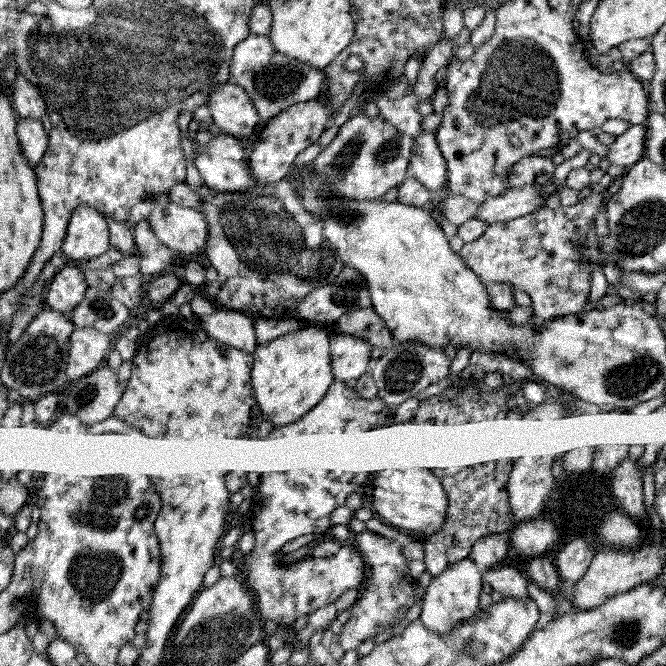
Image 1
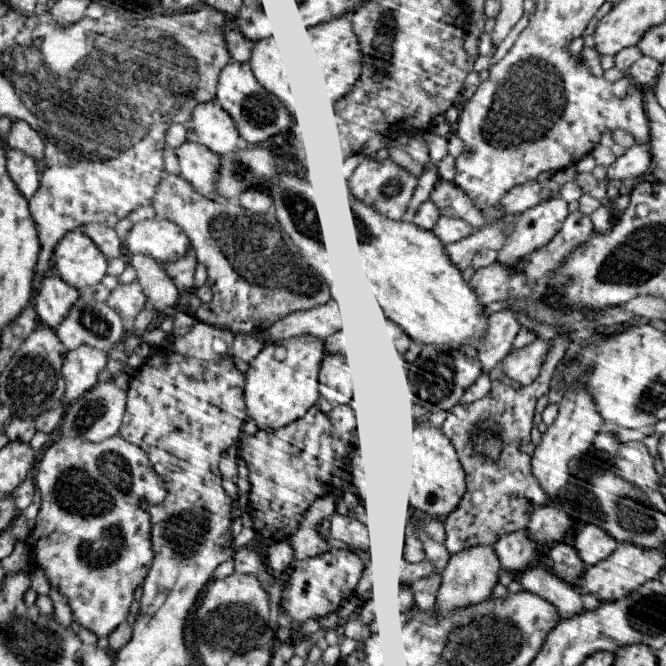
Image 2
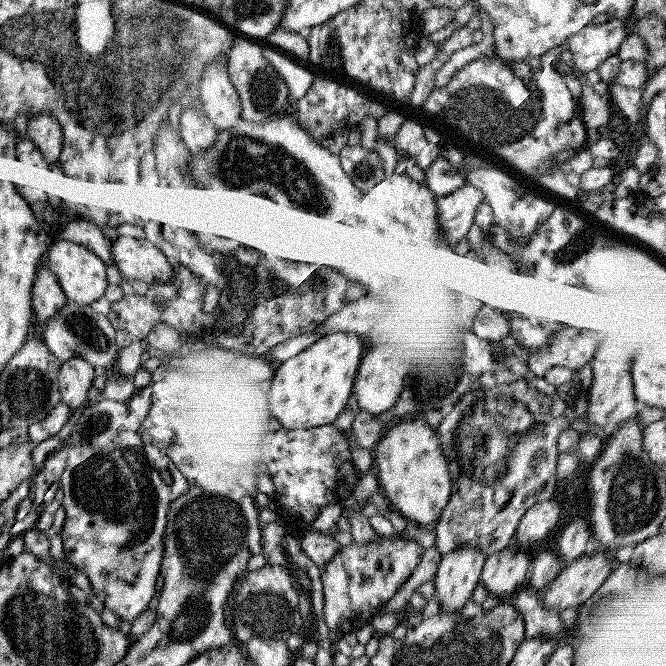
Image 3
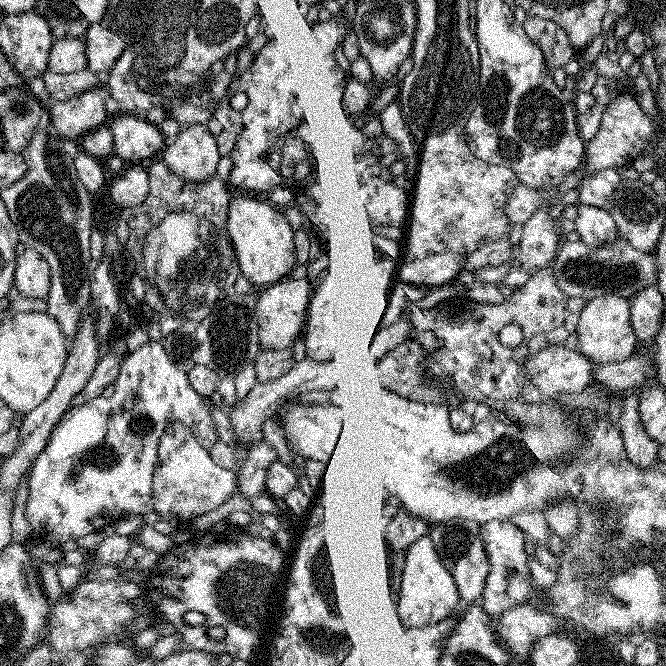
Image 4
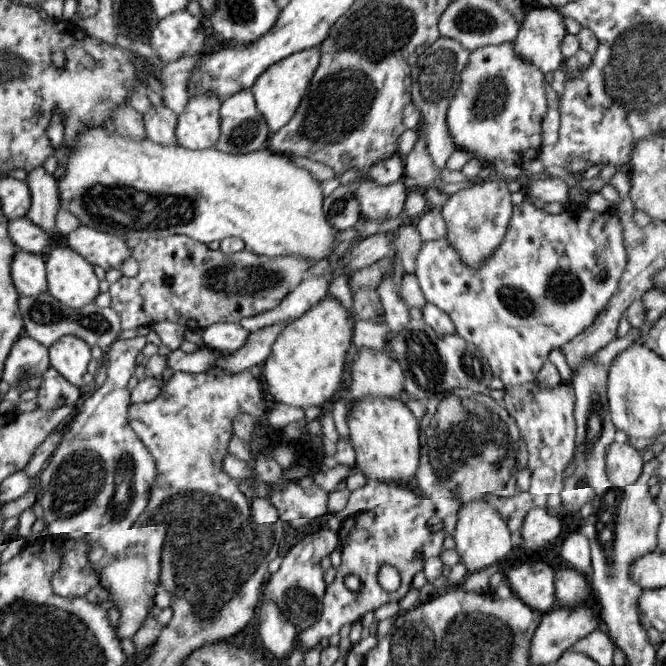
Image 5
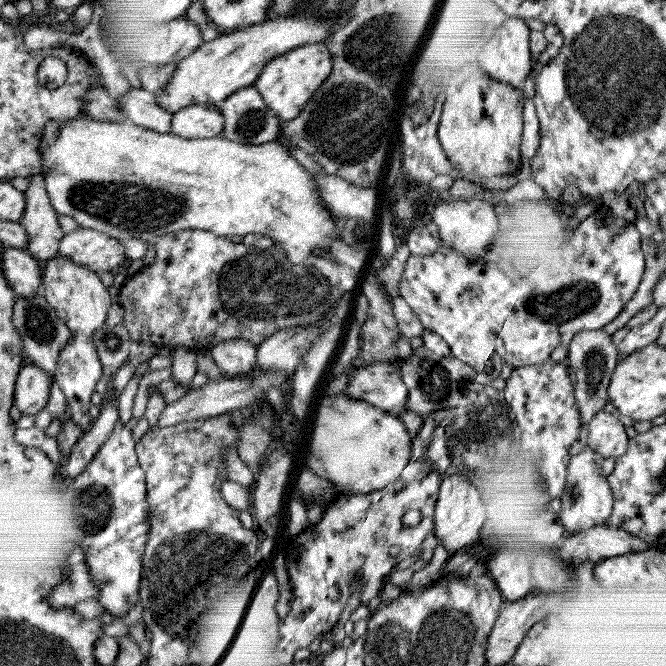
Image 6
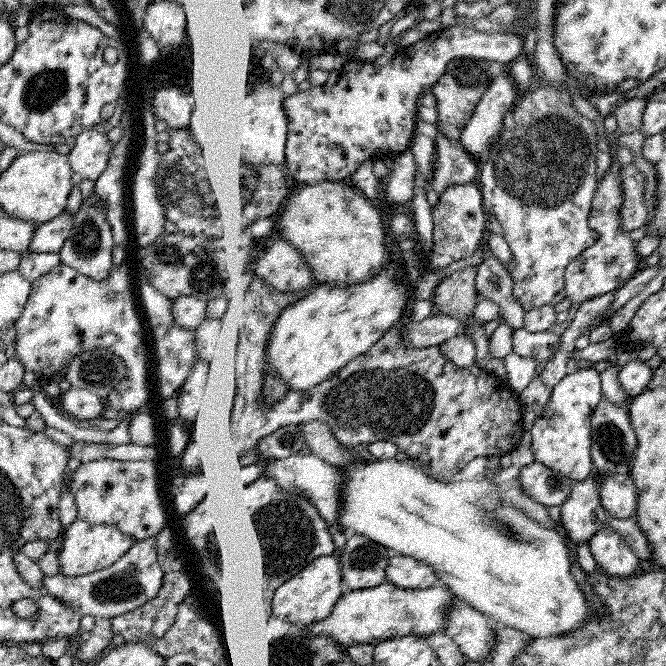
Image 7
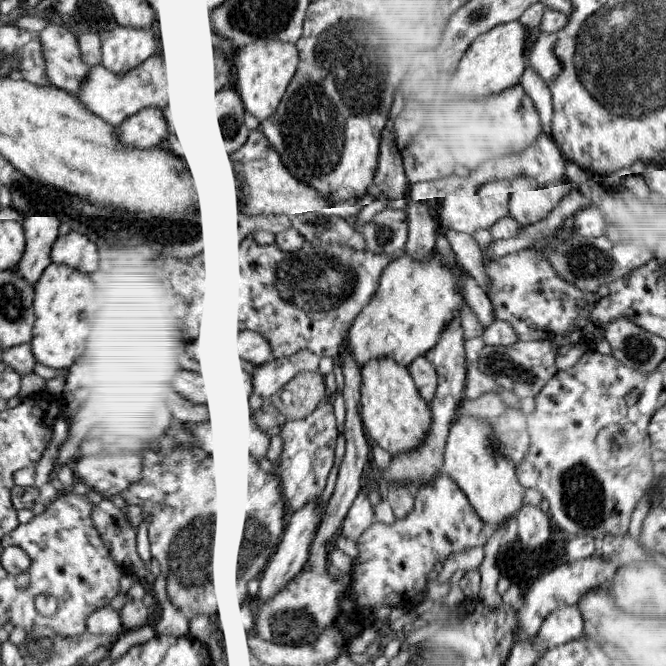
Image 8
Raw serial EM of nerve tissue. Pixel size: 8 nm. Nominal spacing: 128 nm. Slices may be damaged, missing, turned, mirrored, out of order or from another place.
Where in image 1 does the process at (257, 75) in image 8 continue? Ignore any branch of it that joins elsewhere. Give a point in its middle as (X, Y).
(317, 26)

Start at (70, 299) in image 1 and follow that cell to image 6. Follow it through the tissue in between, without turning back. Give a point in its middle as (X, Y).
(23, 271)

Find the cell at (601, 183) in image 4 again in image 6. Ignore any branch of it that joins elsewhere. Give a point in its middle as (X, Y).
(70, 433)

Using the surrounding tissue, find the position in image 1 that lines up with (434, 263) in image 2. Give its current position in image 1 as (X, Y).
(421, 240)

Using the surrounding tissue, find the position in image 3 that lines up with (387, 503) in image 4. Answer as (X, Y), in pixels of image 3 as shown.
(330, 133)

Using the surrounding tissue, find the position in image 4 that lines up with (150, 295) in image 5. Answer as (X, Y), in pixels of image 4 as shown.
(514, 320)

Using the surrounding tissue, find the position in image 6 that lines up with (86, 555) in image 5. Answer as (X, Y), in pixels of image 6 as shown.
(68, 575)

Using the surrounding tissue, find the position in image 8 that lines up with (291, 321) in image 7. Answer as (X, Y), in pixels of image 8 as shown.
(415, 336)

